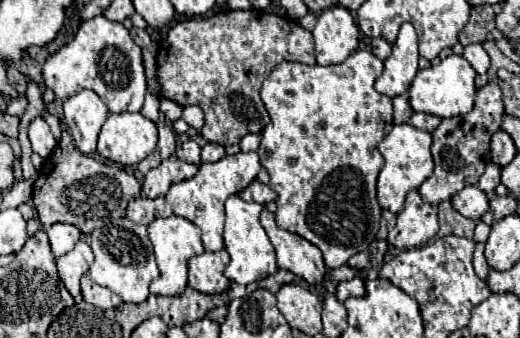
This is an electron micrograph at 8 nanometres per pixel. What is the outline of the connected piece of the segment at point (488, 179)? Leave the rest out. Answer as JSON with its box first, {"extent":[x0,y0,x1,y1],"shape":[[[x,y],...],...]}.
{"extent":[478,163,500,193],"shape":[[[490,163],[490,165],[486,167],[486,171],[482,173],[478,187],[480,187],[484,193],[490,193],[490,191],[496,189],[496,185],[500,185],[500,167],[498,167],[496,163]]]}

